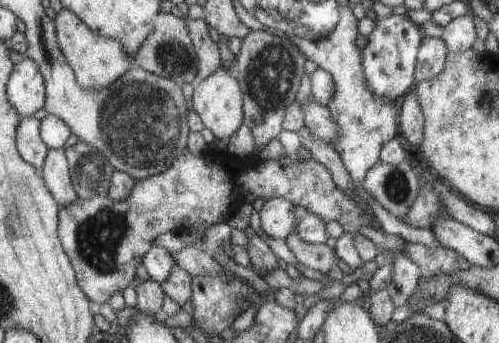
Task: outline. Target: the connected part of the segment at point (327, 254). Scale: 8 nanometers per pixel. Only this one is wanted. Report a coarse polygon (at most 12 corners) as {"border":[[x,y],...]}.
{"border":[[296,231],[285,243],[296,261],[326,274],[336,255],[326,244],[306,243]]}

